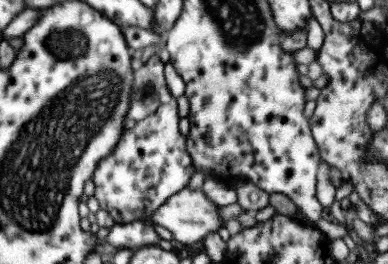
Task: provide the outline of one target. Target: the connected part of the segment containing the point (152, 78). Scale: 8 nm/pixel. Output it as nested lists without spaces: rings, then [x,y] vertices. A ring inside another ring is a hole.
[[[157,55],[152,56],[146,64],[136,65],[131,88],[131,103],[124,117],[124,127],[119,144],[97,164],[93,172],[95,184],[94,197],[100,208],[106,210],[115,224],[130,224],[136,221],[152,222],[153,212],[164,204],[167,198],[187,186],[195,173],[192,157],[187,149],[187,138],[180,133],[177,98],[171,95],[165,74],[164,62]]]

